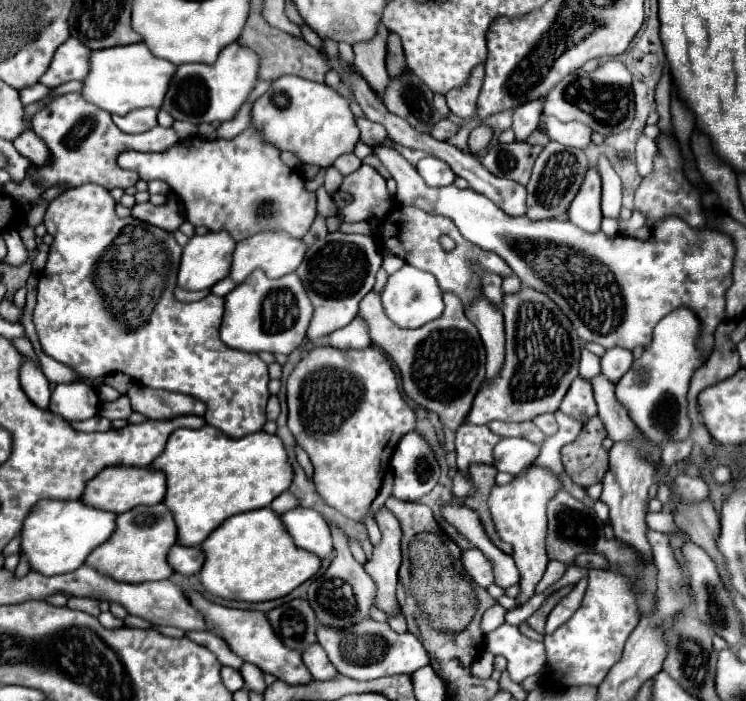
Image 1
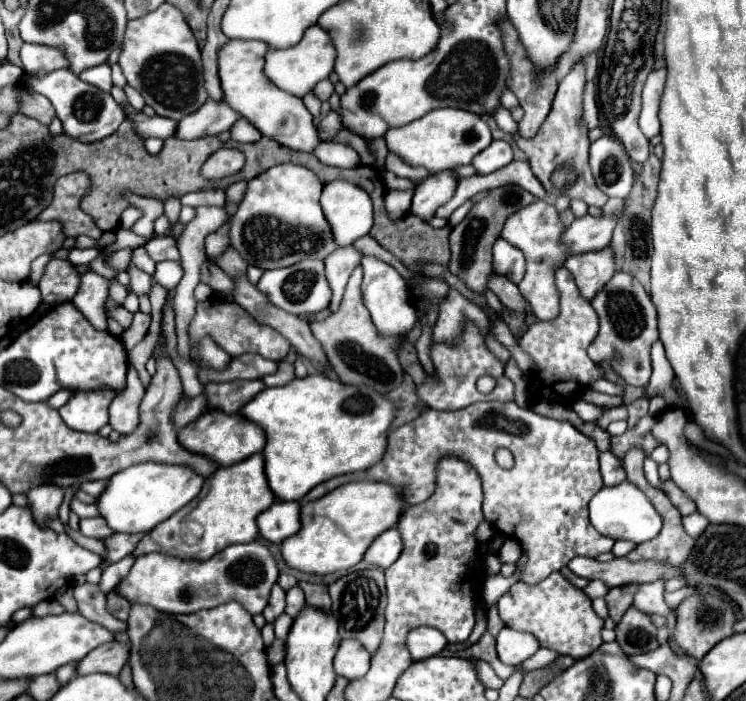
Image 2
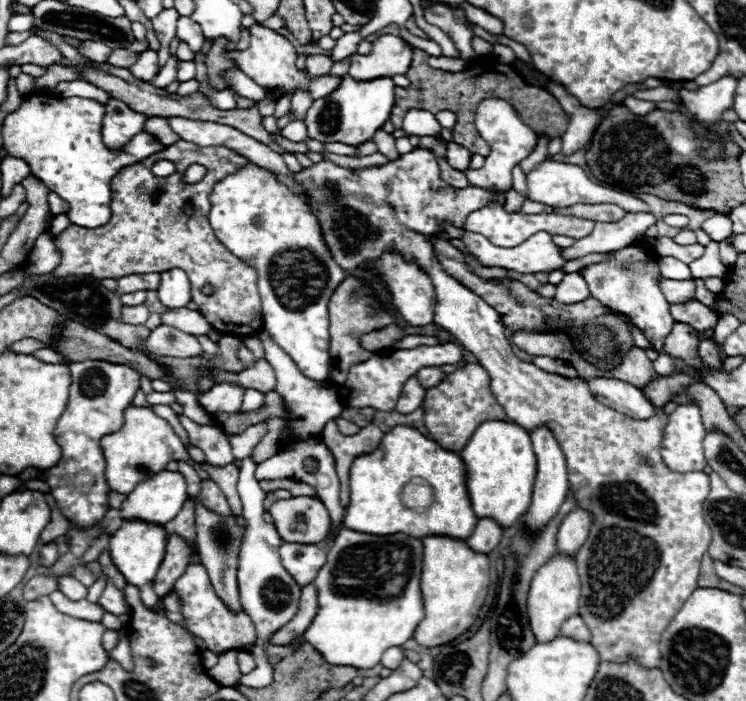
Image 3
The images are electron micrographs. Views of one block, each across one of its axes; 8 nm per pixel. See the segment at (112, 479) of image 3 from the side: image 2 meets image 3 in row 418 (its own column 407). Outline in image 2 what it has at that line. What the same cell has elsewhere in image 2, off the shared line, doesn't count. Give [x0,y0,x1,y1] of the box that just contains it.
[384,108,492,174]

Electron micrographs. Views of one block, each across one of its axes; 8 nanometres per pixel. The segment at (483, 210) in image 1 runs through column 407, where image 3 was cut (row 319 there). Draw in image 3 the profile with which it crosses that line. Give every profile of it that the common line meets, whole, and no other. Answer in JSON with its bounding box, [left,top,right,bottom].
[162,308,210,336]

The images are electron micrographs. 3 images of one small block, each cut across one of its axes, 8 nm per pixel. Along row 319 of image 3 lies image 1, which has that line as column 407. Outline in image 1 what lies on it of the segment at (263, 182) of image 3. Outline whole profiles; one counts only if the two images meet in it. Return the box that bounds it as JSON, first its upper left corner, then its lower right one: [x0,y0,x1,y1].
[380,264,444,328]

